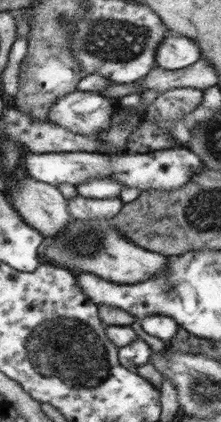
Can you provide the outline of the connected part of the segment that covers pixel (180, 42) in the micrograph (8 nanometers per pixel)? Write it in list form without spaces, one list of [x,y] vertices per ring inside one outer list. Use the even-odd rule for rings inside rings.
[[[185,36],[165,37],[156,50],[156,66],[165,70],[175,70],[188,67],[201,59],[197,43]]]

